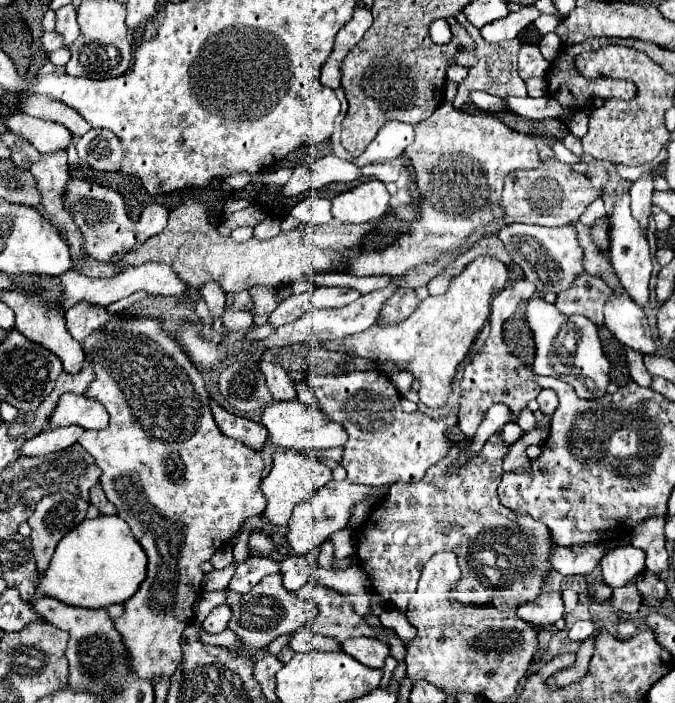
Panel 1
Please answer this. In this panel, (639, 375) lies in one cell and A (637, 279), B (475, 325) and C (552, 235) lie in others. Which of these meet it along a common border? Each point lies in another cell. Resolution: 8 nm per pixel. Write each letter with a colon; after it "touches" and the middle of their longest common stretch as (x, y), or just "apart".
A: apart
B: apart
C: apart

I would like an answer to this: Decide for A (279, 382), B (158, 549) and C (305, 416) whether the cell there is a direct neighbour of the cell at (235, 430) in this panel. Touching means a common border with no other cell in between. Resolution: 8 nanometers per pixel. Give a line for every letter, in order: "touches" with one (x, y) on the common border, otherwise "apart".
A: apart
B: touches (227, 435)
C: touches (265, 430)

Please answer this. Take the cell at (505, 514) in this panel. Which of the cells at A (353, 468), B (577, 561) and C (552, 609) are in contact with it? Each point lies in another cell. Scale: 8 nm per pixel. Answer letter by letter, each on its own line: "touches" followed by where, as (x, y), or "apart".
A: touches (425, 473)
B: touches (547, 557)
C: touches (531, 599)

